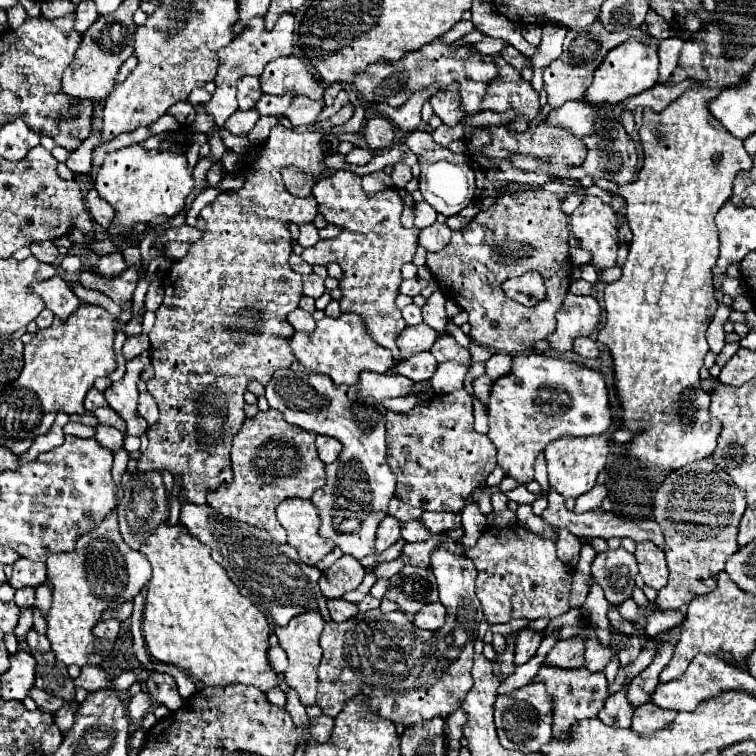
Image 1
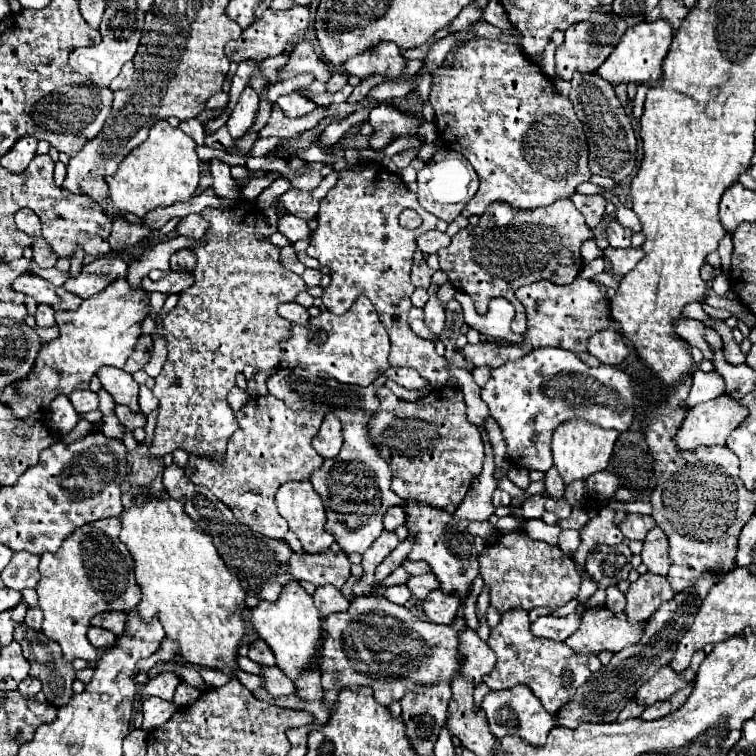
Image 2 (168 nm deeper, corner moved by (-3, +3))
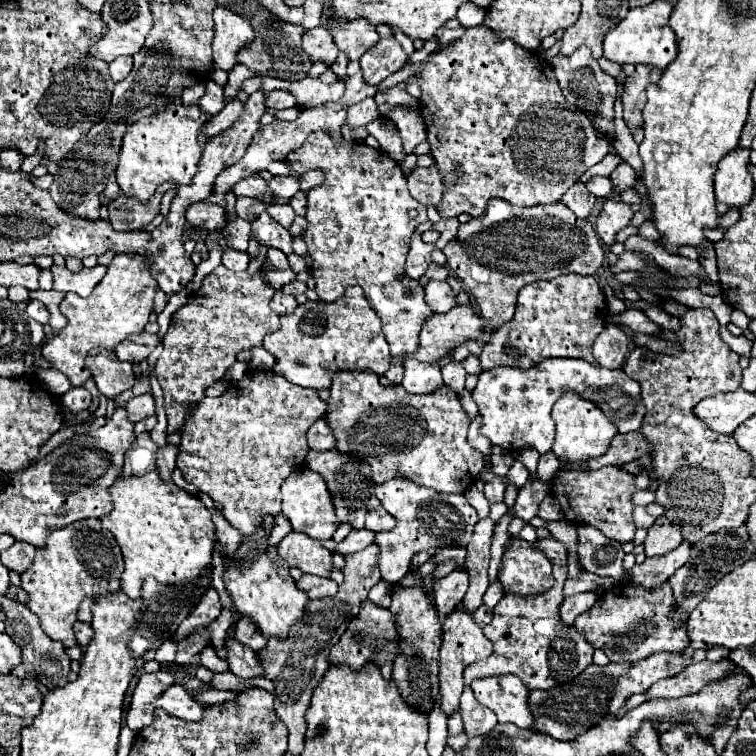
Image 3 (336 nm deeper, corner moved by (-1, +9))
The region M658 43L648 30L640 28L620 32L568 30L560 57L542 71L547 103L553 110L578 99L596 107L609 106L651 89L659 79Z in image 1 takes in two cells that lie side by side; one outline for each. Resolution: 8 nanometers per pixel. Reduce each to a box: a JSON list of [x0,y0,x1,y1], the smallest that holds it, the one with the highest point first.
[[542,28,654,110],[583,39,659,106]]

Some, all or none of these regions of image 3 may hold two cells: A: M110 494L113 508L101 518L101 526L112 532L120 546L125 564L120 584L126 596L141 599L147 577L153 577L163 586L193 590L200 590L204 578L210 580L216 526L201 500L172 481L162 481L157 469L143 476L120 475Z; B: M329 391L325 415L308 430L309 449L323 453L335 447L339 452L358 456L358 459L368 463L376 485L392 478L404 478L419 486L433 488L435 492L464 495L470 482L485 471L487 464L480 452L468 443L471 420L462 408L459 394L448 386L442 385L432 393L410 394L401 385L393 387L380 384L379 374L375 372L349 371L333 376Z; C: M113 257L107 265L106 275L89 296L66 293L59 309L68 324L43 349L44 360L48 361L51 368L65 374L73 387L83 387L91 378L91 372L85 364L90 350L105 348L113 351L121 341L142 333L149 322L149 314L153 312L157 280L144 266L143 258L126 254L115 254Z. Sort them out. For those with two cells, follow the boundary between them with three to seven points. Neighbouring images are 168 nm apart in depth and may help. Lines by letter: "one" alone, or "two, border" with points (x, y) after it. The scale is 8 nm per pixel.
A: one
B: two, border (326, 415), (336, 443), (335, 446)
C: one

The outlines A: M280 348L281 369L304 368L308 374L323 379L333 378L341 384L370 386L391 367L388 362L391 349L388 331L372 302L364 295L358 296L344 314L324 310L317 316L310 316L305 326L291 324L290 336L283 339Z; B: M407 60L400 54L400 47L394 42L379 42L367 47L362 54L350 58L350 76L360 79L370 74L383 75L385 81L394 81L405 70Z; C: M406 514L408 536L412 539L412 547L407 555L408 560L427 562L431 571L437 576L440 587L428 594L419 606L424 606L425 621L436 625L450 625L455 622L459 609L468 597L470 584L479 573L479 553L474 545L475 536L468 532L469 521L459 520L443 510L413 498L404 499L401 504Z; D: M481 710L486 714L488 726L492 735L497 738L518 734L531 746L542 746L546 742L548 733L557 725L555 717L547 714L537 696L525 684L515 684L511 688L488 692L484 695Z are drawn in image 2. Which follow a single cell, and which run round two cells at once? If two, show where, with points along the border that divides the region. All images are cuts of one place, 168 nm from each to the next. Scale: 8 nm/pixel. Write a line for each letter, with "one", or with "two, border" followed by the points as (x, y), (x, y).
A: one
B: one
C: two, border (439, 588), (443, 591), (455, 593), (462, 604)
D: one

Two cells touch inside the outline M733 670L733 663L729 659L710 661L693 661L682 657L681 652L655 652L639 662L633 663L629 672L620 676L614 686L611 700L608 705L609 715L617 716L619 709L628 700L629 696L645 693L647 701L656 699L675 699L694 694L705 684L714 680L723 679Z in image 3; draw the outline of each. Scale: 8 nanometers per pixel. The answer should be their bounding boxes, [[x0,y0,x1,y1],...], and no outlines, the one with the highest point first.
[[608,651,692,716],[645,659,733,701]]

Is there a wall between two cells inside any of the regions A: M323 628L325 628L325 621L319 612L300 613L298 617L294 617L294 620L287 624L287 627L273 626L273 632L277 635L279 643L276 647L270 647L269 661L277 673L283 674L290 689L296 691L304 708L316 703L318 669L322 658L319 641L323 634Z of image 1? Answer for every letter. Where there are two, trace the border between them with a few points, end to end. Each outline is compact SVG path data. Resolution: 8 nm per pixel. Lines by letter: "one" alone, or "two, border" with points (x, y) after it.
A: two, border (278, 644), (286, 654), (288, 661), (283, 673)

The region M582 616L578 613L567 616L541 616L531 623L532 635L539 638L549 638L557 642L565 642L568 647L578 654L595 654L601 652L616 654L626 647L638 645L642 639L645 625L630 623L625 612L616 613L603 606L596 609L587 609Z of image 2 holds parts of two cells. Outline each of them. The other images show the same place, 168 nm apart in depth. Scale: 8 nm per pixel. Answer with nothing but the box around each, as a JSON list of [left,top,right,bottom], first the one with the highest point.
[[565,606,645,655],[531,613,581,642]]

